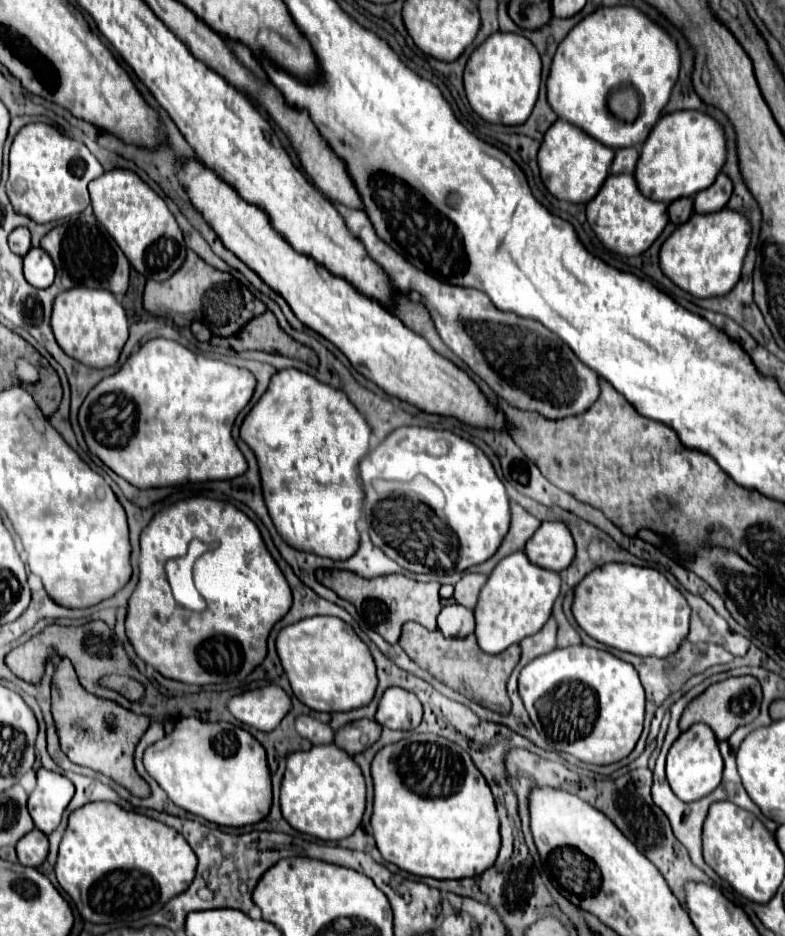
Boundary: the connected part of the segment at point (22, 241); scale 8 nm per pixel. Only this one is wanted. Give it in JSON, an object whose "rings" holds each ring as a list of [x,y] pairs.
{"rings":[[[17,227],[11,231],[9,235],[9,247],[13,253],[17,255],[25,255],[29,249],[31,249],[31,233],[27,227]]]}

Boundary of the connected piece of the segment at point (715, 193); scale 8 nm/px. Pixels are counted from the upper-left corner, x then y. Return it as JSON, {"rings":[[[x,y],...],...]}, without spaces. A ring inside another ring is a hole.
{"rings":[[[721,173],[709,189],[703,189],[701,193],[697,193],[693,197],[695,211],[697,213],[713,213],[713,211],[719,211],[721,207],[727,205],[731,193],[733,193],[733,183],[729,181],[729,177],[725,177],[725,173]]]}

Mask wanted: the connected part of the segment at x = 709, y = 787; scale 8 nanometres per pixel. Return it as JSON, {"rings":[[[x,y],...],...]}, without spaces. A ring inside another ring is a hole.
{"rings":[[[705,723],[691,725],[685,733],[677,737],[677,741],[671,745],[667,753],[667,781],[673,793],[685,803],[709,795],[721,783],[721,773],[723,773],[723,759],[717,747],[717,739]]]}

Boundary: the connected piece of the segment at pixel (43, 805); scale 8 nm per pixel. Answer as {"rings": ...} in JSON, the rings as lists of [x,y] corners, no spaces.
{"rings":[[[47,769],[37,771],[37,785],[29,795],[29,813],[35,827],[45,835],[51,835],[61,823],[61,815],[75,793],[73,783],[61,775]]]}

